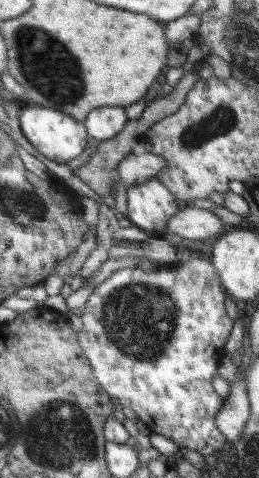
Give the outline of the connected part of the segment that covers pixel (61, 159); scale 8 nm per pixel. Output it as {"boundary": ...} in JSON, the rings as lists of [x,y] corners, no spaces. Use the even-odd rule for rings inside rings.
{"boundary":[[[46,106],[24,108],[20,114],[18,128],[40,154],[56,164],[66,165],[69,161],[69,164],[72,164],[83,154],[88,144],[87,131],[83,122],[78,122],[70,115],[54,110],[54,108],[46,108]]]}

